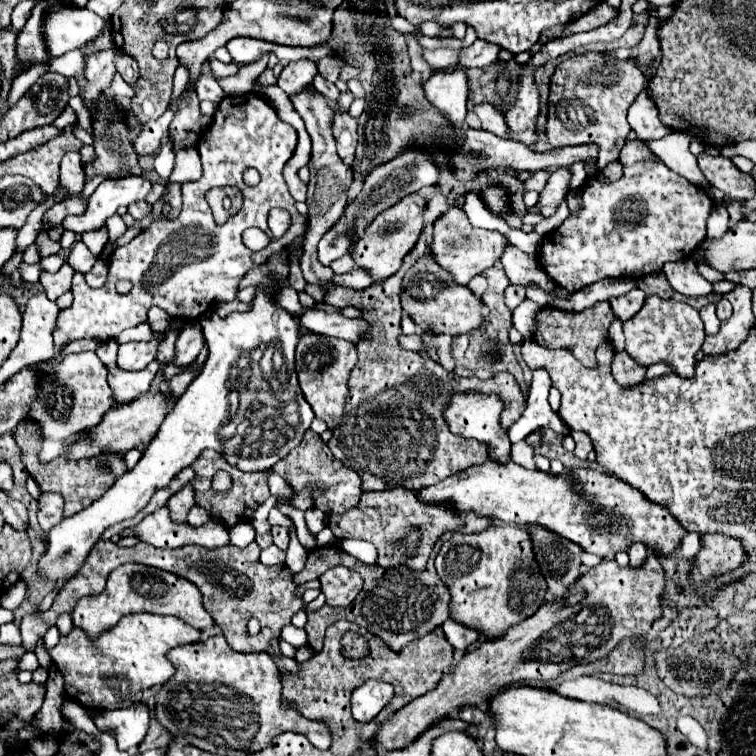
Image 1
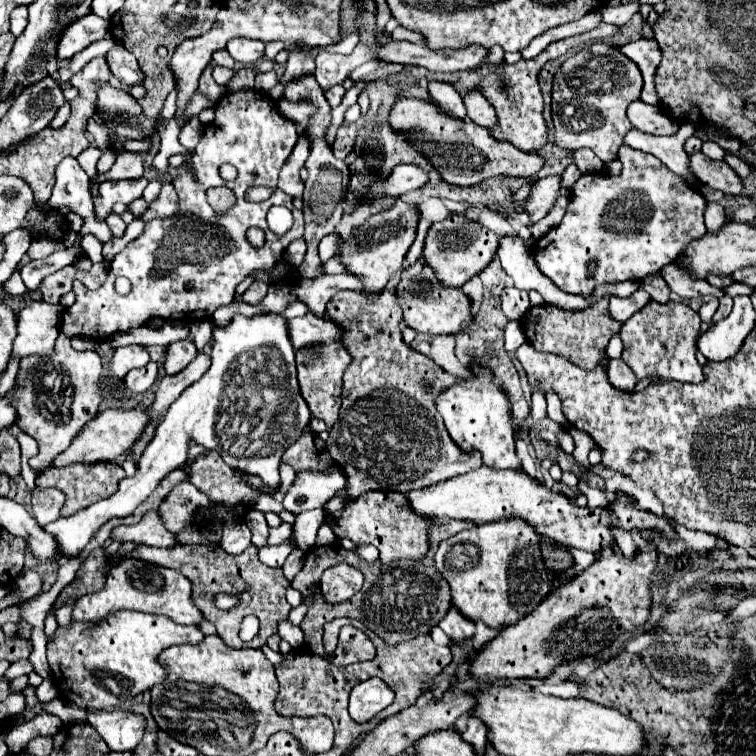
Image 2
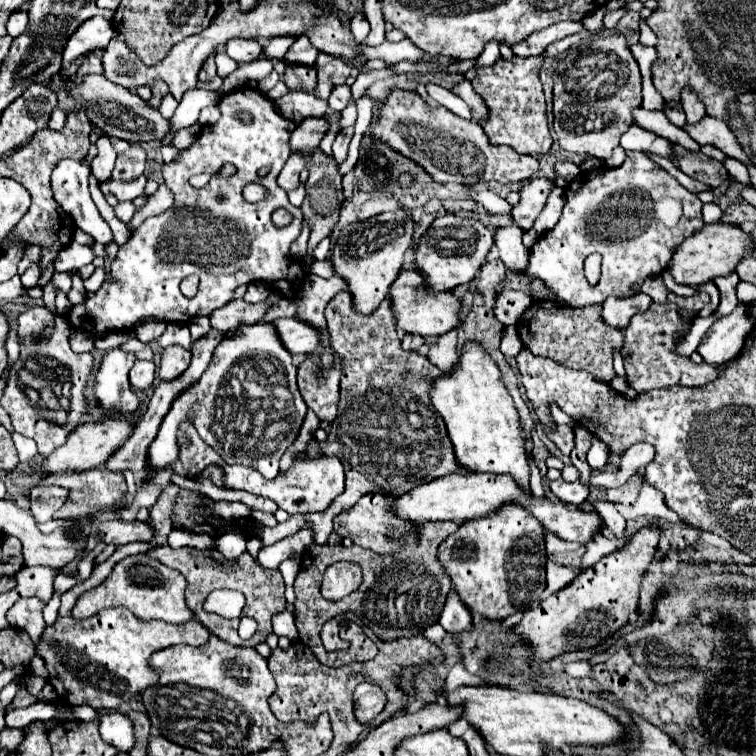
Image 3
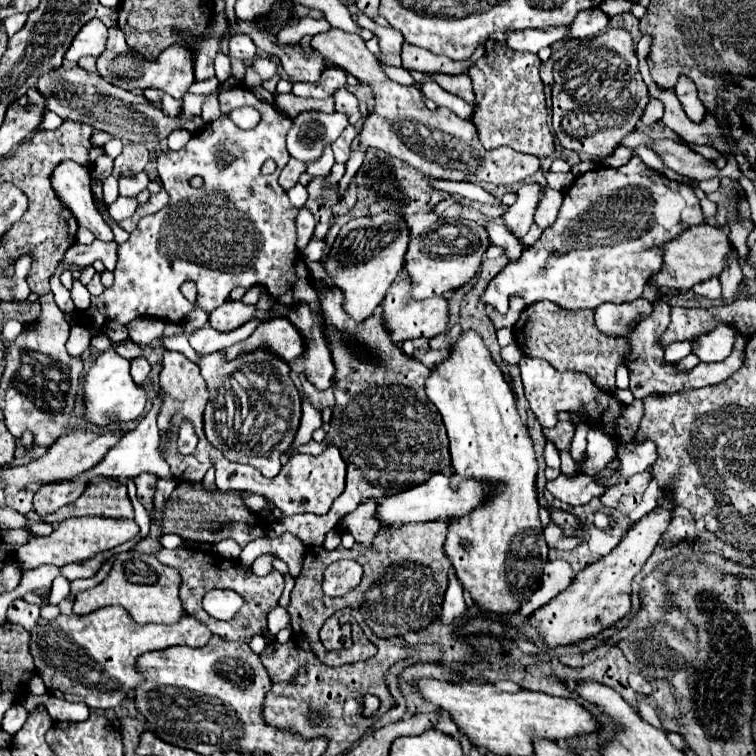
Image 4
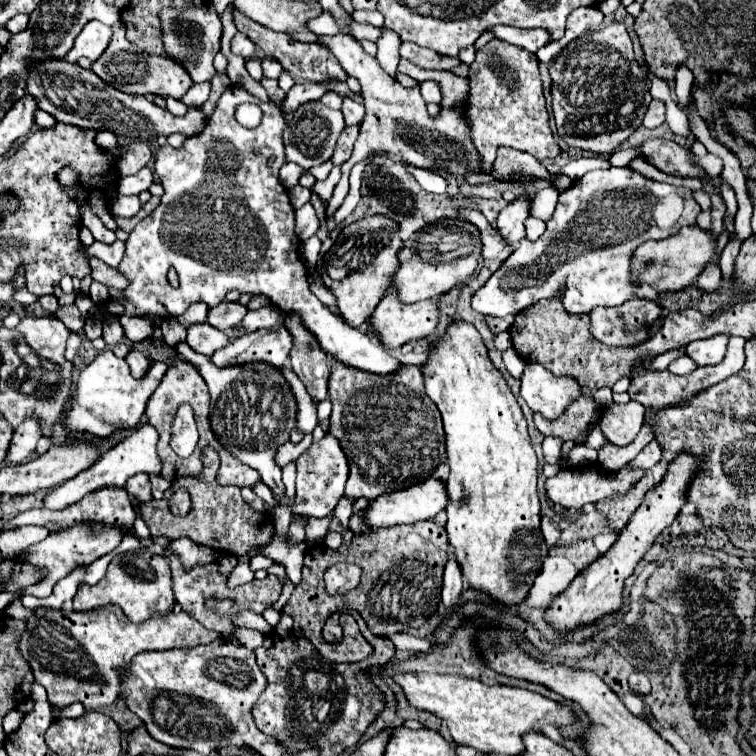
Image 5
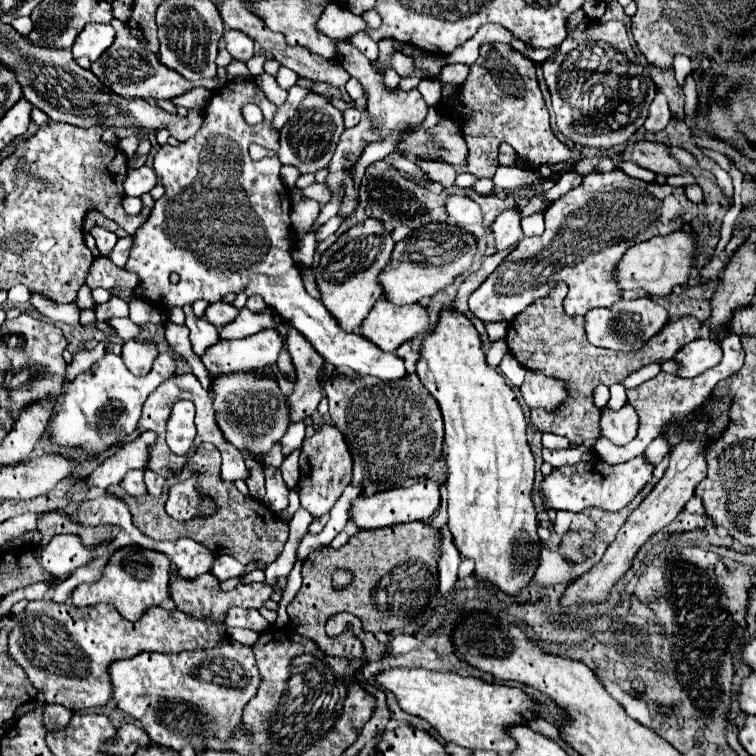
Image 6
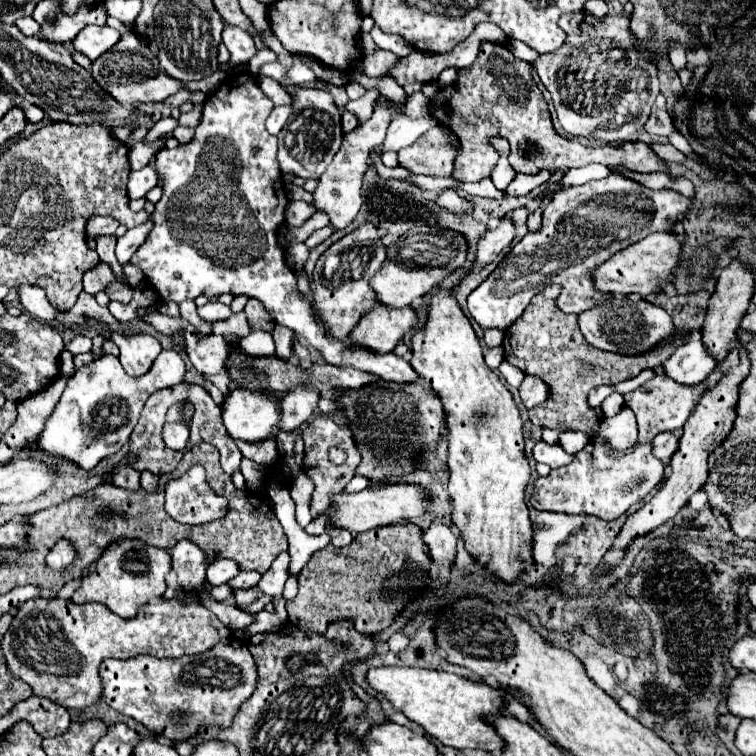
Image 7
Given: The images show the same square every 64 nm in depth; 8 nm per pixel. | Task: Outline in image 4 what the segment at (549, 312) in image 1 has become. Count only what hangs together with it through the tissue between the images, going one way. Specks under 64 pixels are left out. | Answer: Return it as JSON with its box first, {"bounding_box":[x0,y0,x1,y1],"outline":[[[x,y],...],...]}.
{"bounding_box":[512,300,628,390],"outline":[[[546,300],[526,306],[512,332],[526,356],[548,360],[558,370],[586,372],[594,384],[604,390],[614,390],[616,364],[628,354],[624,338],[608,336],[598,330],[594,310],[566,310]]]}

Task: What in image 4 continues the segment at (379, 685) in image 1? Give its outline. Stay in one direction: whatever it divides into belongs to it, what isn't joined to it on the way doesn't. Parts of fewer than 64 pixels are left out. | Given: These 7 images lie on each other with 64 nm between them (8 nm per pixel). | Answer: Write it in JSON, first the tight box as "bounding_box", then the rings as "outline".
{"bounding_box":[362,694,380,718],"outline":[[[364,694],[364,700],[362,700],[362,706],[364,706],[364,716],[368,718],[368,716],[372,716],[374,712],[378,712],[378,708],[380,708],[380,700],[378,700],[378,696],[372,696],[372,694]]]}

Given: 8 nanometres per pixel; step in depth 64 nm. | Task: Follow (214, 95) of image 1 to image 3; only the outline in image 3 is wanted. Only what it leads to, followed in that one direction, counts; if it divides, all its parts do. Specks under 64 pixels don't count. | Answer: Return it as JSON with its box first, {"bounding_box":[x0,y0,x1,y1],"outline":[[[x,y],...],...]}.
{"bounding_box":[198,56,216,82],"outline":[[[210,56],[210,58],[204,62],[204,68],[200,70],[198,80],[200,80],[200,82],[210,82],[214,76],[216,76],[216,64],[214,64],[214,56]]]}

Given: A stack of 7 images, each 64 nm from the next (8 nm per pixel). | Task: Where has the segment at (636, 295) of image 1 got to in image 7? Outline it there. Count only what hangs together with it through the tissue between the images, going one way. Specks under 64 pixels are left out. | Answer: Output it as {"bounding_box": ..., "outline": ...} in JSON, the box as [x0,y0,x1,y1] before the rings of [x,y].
{"bounding_box":[578,298,676,354],"outline":[[[612,298],[608,304],[582,312],[578,318],[580,318],[578,322],[580,330],[588,340],[588,344],[608,352],[622,352],[622,354],[648,352],[648,348],[654,348],[656,344],[660,344],[660,340],[668,340],[676,334],[670,314],[660,306],[646,302],[644,298],[636,300]]]}

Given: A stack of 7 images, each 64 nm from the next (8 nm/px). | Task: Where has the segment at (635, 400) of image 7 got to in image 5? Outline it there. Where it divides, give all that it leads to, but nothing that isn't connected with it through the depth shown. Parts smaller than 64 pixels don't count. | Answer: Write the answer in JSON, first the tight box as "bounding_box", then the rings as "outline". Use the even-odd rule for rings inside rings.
{"bounding_box":[598,336,746,472],"outline":[[[731,336],[726,356],[722,362],[716,365],[696,368],[696,370],[694,370],[692,374],[688,374],[688,376],[676,376],[676,374],[672,374],[672,372],[668,372],[668,370],[654,372],[654,370],[650,370],[650,364],[654,362],[654,358],[652,358],[652,356],[642,358],[642,360],[640,360],[638,364],[634,364],[634,368],[632,368],[632,384],[630,384],[630,388],[628,388],[628,394],[630,394],[632,400],[644,404],[646,408],[654,408],[654,410],[660,410],[660,408],[664,408],[664,406],[672,406],[672,404],[684,402],[684,400],[688,400],[690,396],[694,396],[696,392],[702,392],[702,390],[706,390],[708,386],[714,386],[714,384],[726,380],[728,376],[738,373],[740,368],[744,366],[744,344],[746,344],[744,338]],[[644,422],[640,434],[628,444],[628,446],[604,446],[602,452],[598,452],[598,462],[602,464],[602,468],[606,468],[608,472],[618,472],[626,462],[630,462],[632,458],[636,458],[636,454],[648,444],[654,440],[654,434],[652,434],[652,428]]]}

